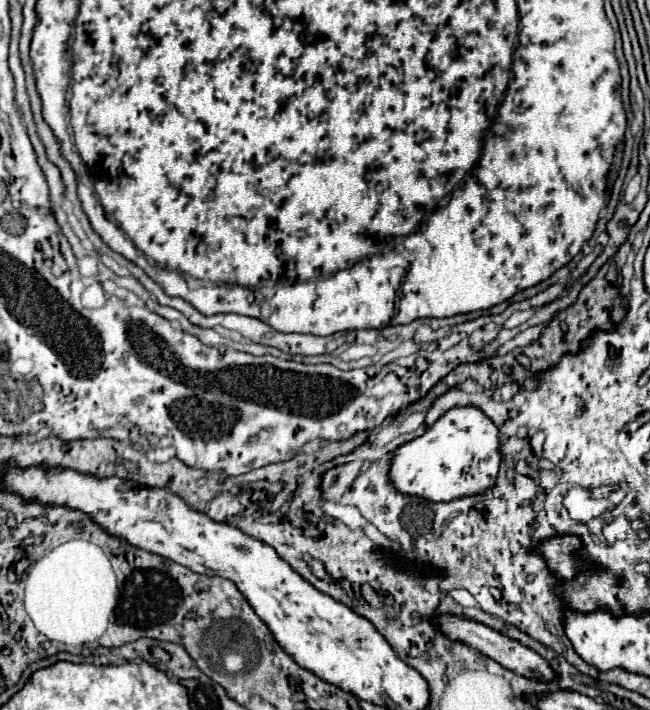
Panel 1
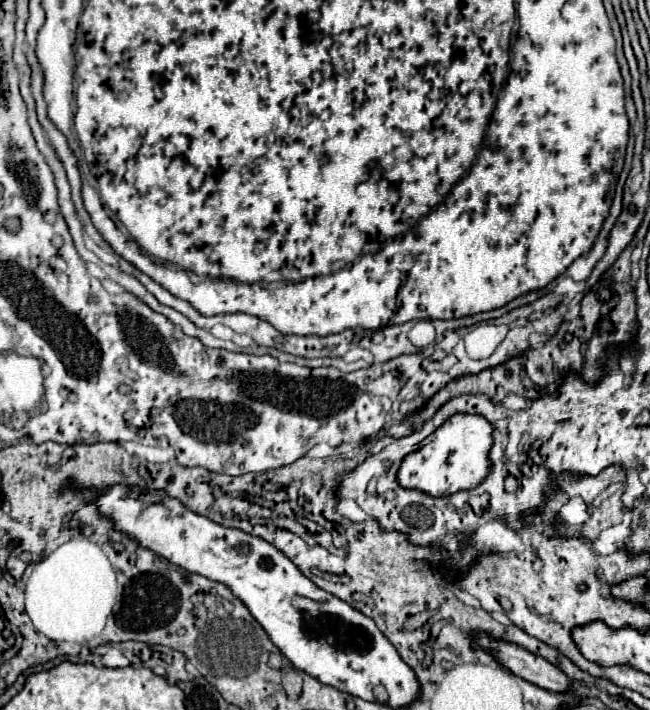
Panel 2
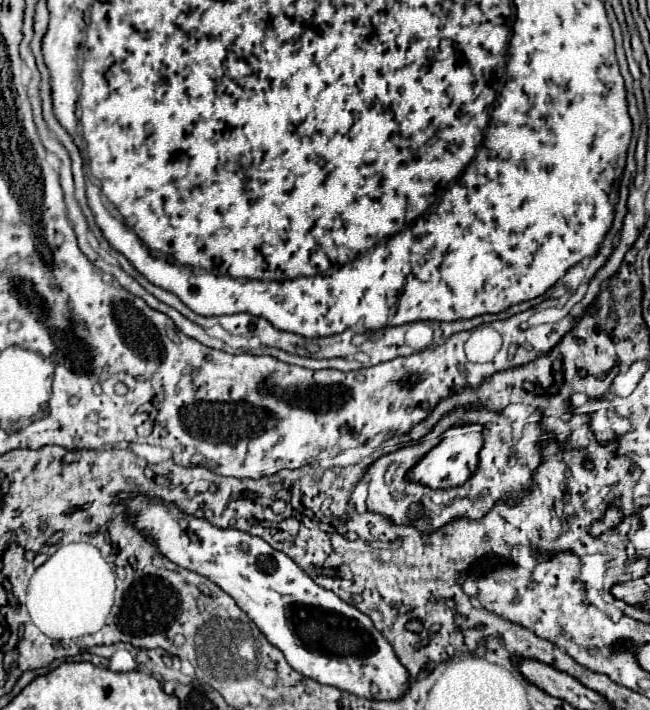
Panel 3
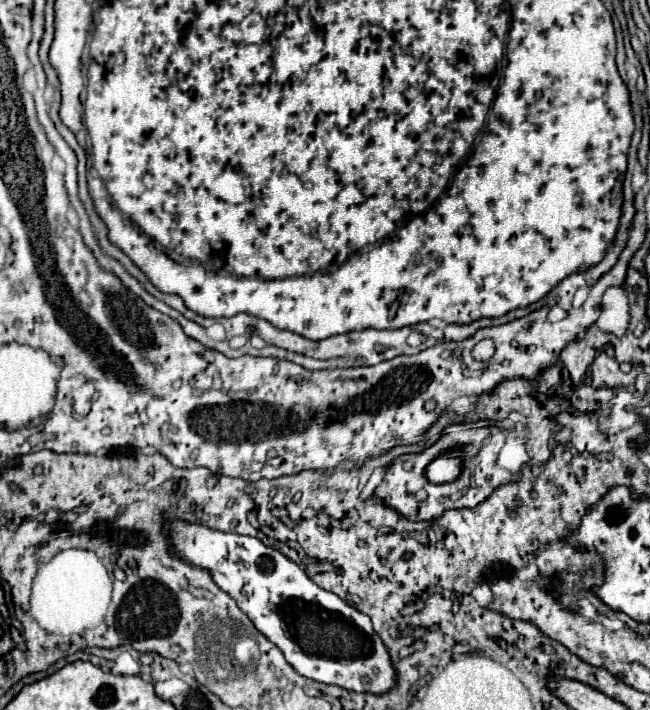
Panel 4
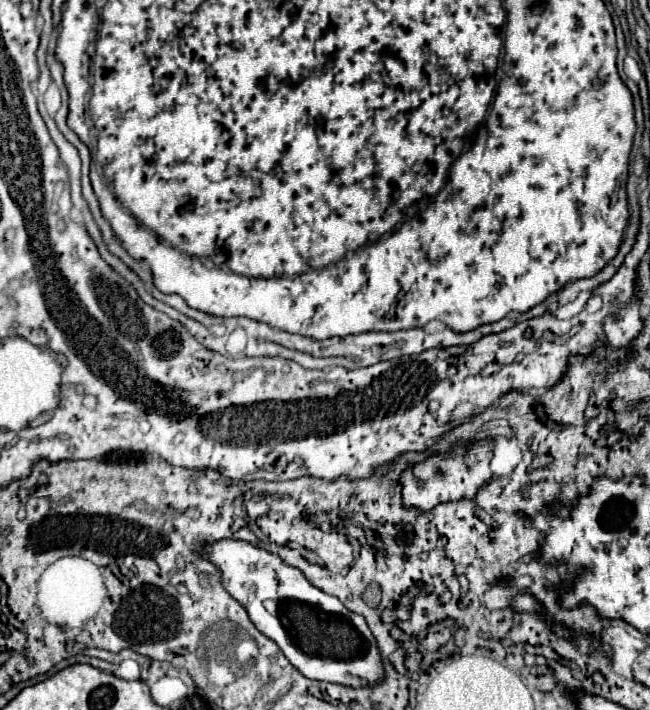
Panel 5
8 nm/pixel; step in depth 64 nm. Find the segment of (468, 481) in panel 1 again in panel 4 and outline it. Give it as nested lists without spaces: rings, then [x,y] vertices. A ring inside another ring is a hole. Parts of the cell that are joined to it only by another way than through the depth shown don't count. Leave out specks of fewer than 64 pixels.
[[[452,452],[452,454],[440,456],[432,464],[428,464],[428,468],[426,468],[428,480],[432,480],[434,484],[444,484],[444,482],[460,476],[460,464],[462,462],[458,456],[460,456],[460,452]]]

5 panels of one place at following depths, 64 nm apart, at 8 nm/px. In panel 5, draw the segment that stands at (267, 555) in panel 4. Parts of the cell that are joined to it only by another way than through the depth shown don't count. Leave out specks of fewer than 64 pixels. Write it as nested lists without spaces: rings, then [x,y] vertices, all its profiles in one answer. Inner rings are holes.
[[[242,540],[206,544],[204,556],[222,570],[224,588],[246,608],[254,626],[272,638],[306,678],[354,688],[374,686],[382,680],[382,660],[366,620],[350,612],[338,598],[314,588],[300,570]],[[270,604],[272,608],[268,608]]]

